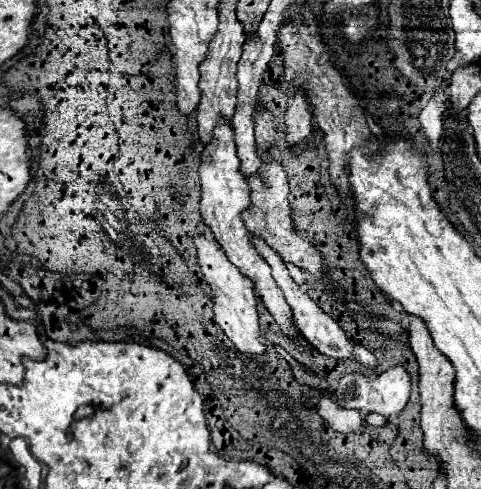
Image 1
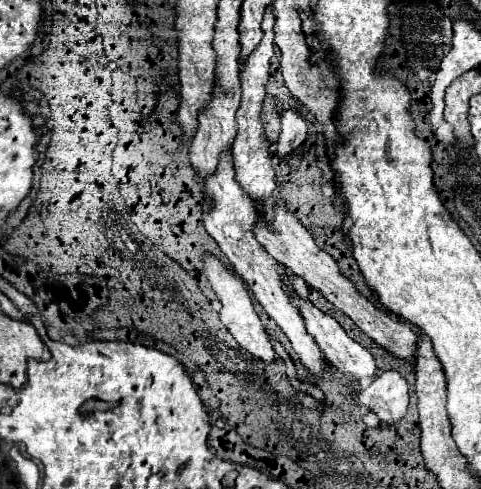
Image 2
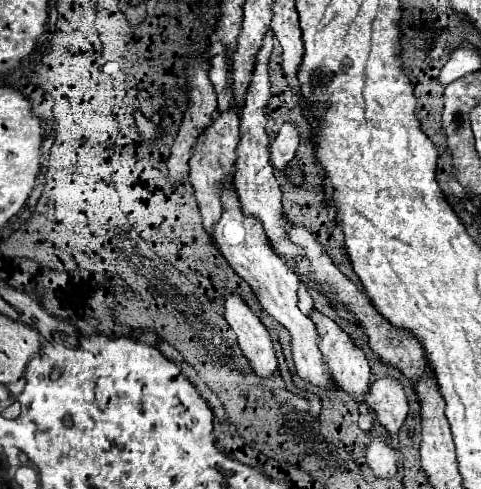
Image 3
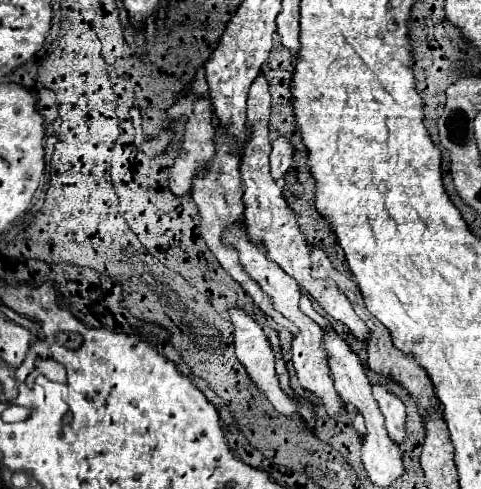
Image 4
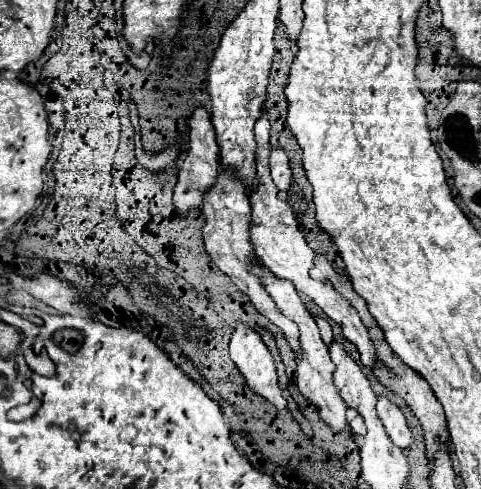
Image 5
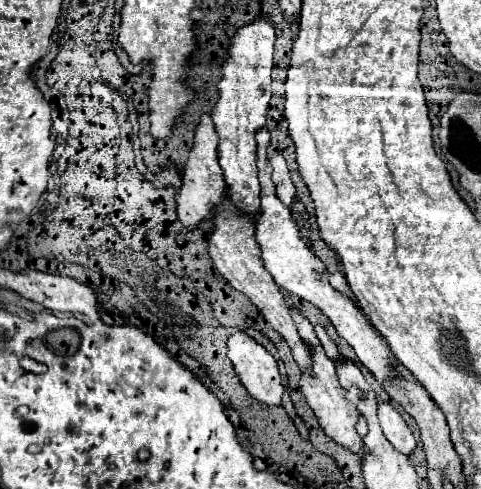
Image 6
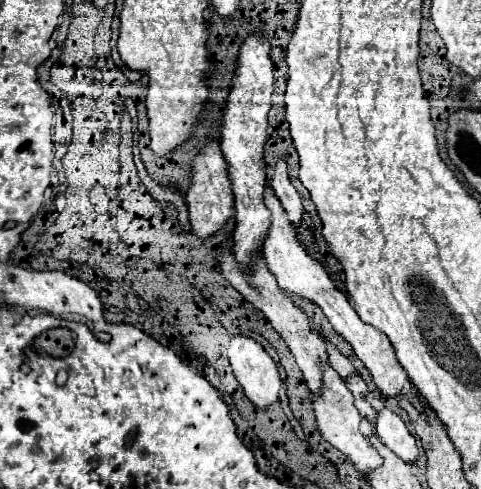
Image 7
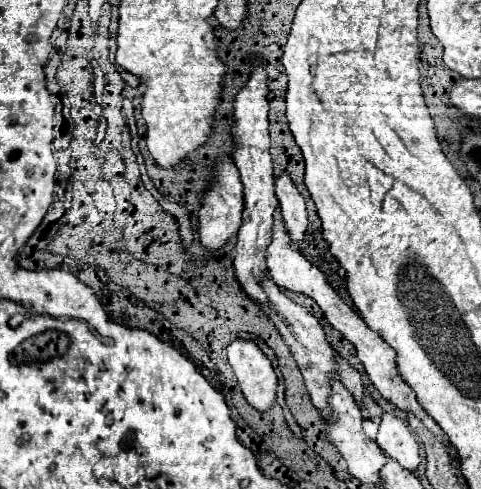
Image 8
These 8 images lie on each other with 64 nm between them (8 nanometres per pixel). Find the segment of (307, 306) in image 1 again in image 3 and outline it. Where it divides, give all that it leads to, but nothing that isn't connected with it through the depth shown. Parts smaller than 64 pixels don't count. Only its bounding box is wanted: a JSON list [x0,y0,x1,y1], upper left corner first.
[310,310,370,402]

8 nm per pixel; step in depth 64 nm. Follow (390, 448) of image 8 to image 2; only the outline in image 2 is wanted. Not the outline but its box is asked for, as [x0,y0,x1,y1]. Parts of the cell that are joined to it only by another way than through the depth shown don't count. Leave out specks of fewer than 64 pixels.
[354,370,408,424]

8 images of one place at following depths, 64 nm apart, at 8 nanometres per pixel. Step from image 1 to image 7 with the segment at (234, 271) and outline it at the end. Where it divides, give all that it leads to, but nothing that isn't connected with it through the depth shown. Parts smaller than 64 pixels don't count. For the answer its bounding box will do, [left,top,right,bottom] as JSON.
[228,336,282,408]

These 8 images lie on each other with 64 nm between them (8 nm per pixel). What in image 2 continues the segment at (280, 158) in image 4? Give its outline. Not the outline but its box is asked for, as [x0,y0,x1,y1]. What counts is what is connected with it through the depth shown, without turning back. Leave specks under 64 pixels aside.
[278,106,308,156]

